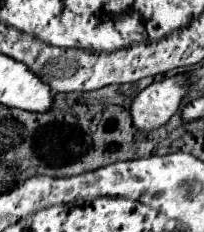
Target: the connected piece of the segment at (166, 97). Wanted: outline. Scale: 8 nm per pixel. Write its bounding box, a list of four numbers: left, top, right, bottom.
[129,74,187,132]

